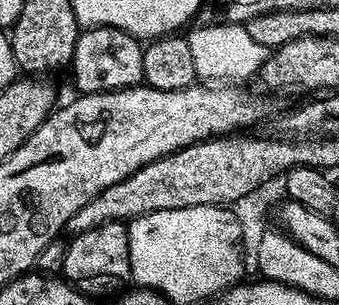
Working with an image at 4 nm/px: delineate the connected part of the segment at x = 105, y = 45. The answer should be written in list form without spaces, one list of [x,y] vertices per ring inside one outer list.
[[[93,25],[84,27],[76,34],[74,55],[70,72],[72,81],[76,84],[75,92],[109,93],[115,89],[130,89],[144,80],[142,59],[144,58],[144,45],[131,33],[115,29],[109,25]]]

